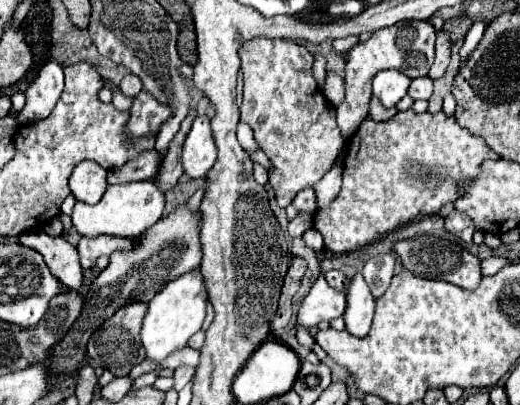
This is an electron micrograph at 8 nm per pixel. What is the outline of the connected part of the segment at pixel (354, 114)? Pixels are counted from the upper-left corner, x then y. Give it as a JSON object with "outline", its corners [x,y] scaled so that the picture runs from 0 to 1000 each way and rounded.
{"outline":[[[775,52],[775,57],[721,77],[702,106],[687,106],[667,131],[663,244],[648,264],[648,304],[660,338],[675,338],[706,289],[706,254],[710,254],[717,185],[737,170],[763,170],[763,175],[775,175],[787,195],[817,190],[825,165],[833,160],[837,91],[840,91],[840,77],[825,52]]]}

